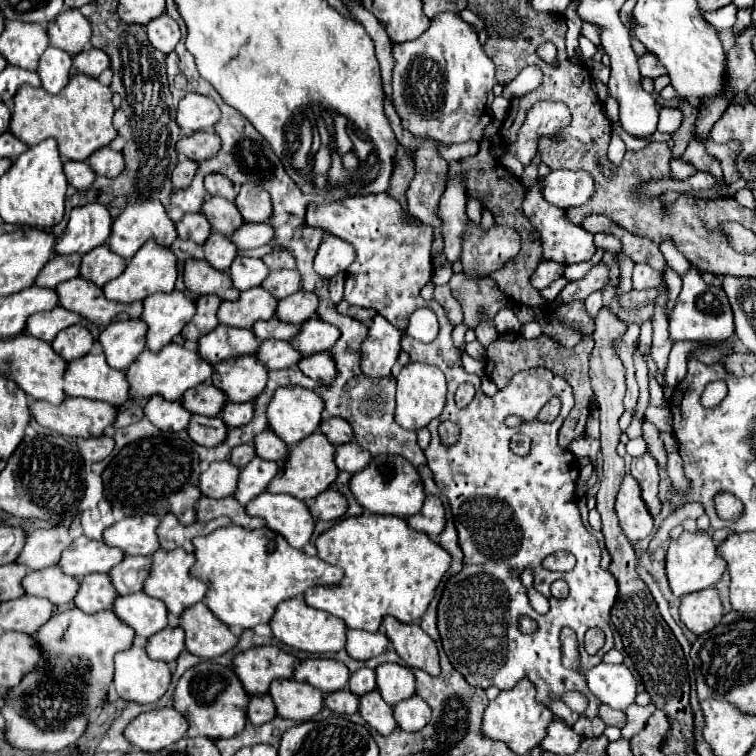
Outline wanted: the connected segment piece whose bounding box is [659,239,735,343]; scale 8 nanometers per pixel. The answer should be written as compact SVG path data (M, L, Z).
M671 239L664 240L659 249L663 254L668 266L675 269L683 279L683 291L677 299L677 305L671 315L669 333L673 341L709 341L709 343L723 343L733 337L735 323L733 323L733 311L729 305L729 299L721 287L707 285L697 267L693 267L689 261L675 247Z

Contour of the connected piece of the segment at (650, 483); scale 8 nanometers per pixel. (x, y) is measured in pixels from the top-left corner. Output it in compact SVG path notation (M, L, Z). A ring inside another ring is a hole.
M647 453L641 459L633 459L631 475L637 479L641 487L641 497L651 513L651 517L657 517L661 513L661 501L657 497L657 485L659 485L659 471L655 459Z

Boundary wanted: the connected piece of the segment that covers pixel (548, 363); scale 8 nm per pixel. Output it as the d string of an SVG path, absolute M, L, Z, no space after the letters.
M501 333L497 337L497 341L493 341L487 347L487 361L485 361L485 371L489 375L489 379L503 389L509 379L517 373L517 371L527 371L533 367L545 367L553 373L559 373L571 387L573 387L573 395L575 395L575 407L571 409L567 421L561 425L559 429L559 445L565 449L573 439L581 437L585 433L585 423L589 417L589 403L593 397L593 389L591 389L591 381L589 381L589 355L593 349L593 339L585 337L577 347L567 349L561 343L549 339L549 337L537 337L537 339L525 339L521 333Z

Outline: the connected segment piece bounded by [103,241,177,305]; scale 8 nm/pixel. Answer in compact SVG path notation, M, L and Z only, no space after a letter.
M155 241L145 243L139 253L127 263L125 271L115 277L113 281L103 285L103 293L109 301L117 301L117 303L133 303L133 301L143 301L145 297L153 295L153 293L171 293L173 285L177 279L177 261L171 249L161 249L161 245L157 245Z

